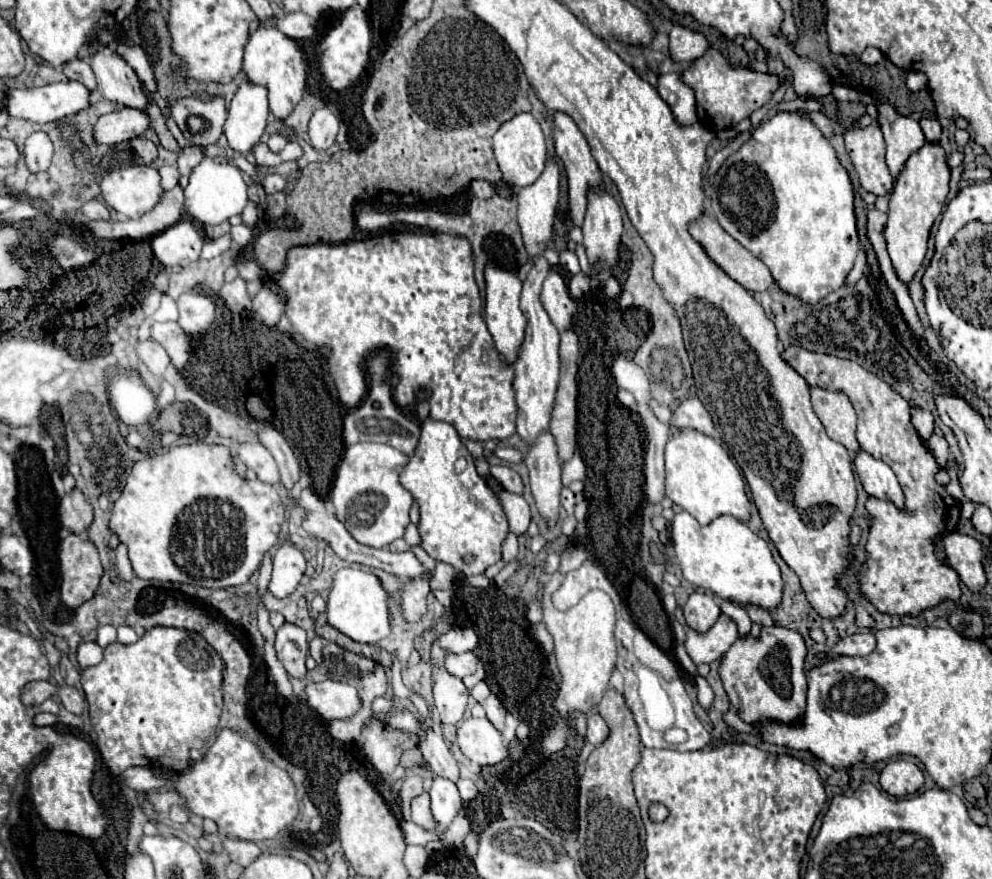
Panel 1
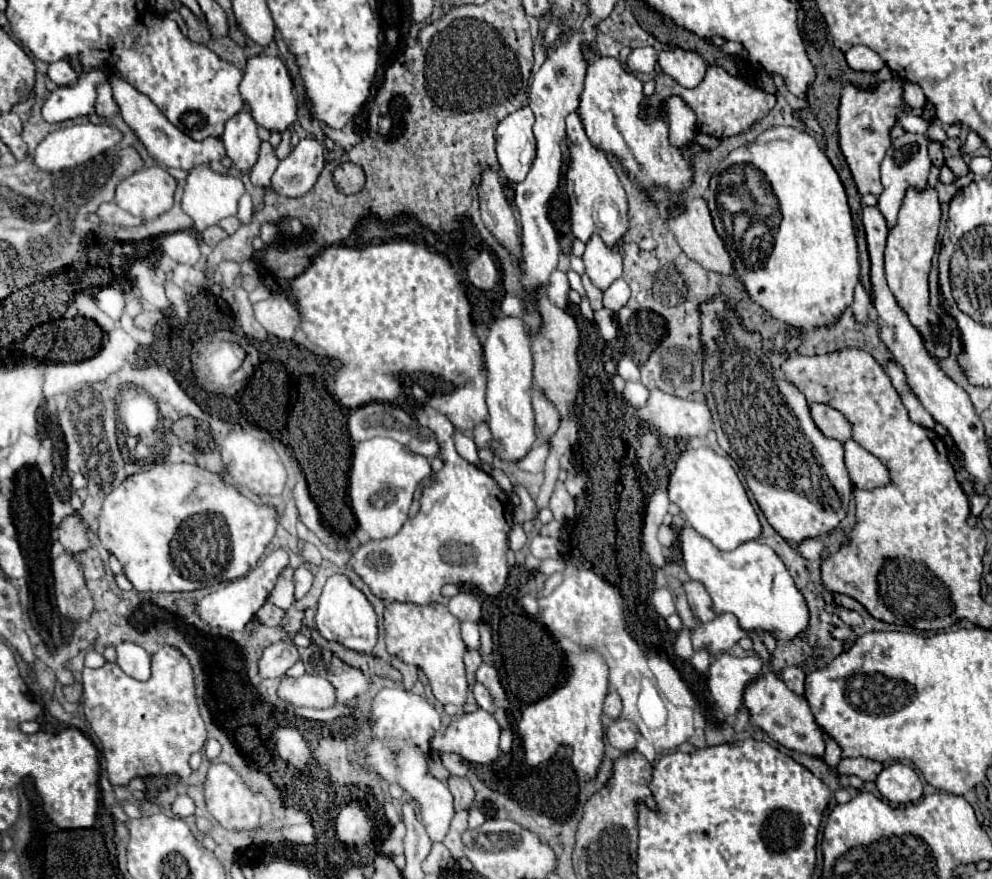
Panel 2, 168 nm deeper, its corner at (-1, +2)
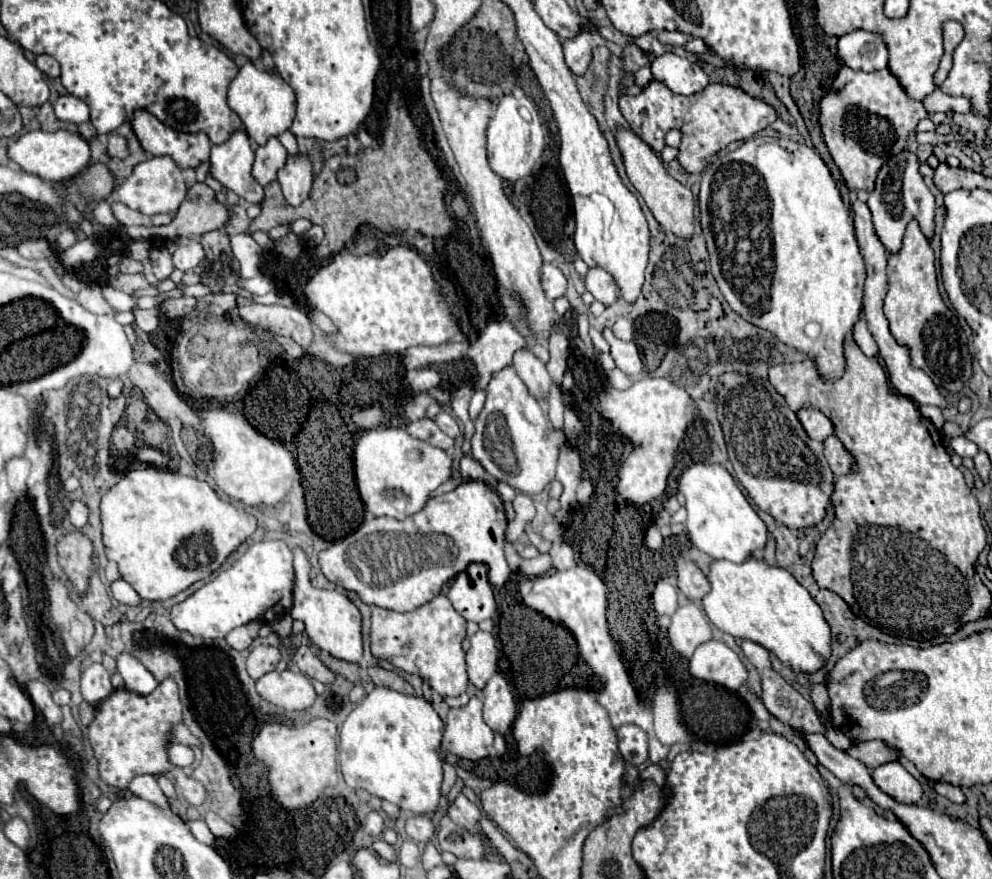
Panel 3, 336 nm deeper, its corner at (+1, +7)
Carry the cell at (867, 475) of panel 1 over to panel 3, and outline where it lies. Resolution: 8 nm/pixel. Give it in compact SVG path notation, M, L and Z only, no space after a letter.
M829 436L829 438L823 442L823 446L825 446L825 450L823 450L823 452L825 452L825 458L827 458L829 468L831 468L831 472L833 472L835 476L843 476L843 474L851 472L853 458L851 458L851 454L843 448L843 444L841 444L839 438Z

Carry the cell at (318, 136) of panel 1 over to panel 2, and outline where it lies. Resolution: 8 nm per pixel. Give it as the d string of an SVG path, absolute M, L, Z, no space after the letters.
M305 137L297 143L287 159L273 173L271 187L279 195L303 197L317 181L325 165L325 147L315 137Z

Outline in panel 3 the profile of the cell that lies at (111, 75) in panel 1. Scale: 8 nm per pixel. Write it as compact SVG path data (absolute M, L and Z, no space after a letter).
M137 110L133 118L133 130L141 146L153 156L171 156L175 164L185 168L197 168L201 162L209 160L211 140L205 132L183 134L161 124L147 110Z

